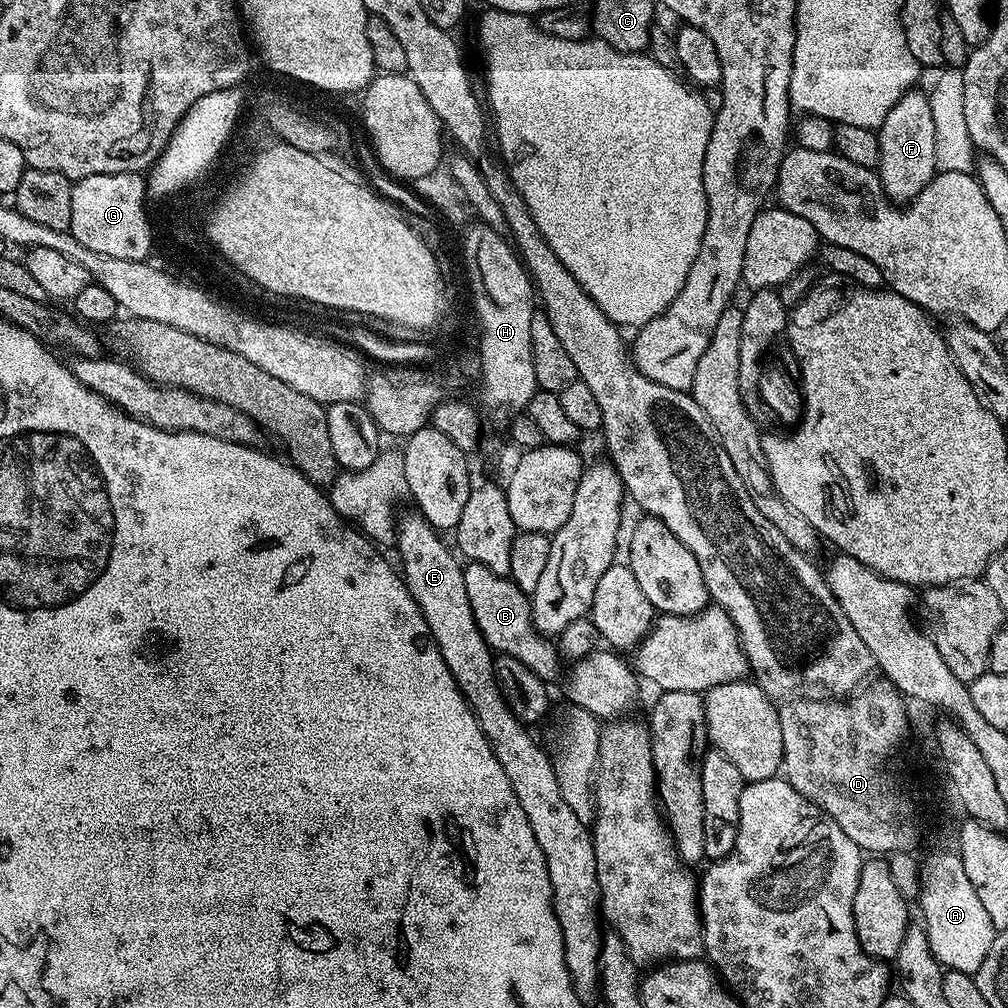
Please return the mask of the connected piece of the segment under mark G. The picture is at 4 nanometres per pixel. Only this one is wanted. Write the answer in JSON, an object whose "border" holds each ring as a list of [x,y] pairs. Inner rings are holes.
{"border":[[[138,172],[94,174],[72,186],[70,231],[82,246],[110,254],[110,258],[148,260],[152,248],[152,224],[146,206],[145,177]]]}

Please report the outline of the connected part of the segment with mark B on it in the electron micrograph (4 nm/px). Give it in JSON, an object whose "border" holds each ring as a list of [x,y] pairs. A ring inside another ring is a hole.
{"border":[[[481,564],[463,565],[466,582],[466,598],[470,598],[470,610],[474,610],[474,622],[482,630],[482,638],[493,653],[518,658],[524,666],[530,666],[540,678],[552,682],[562,665],[557,645],[551,639],[537,633],[532,624],[532,602],[529,593],[523,592],[508,576],[499,576]]]}

